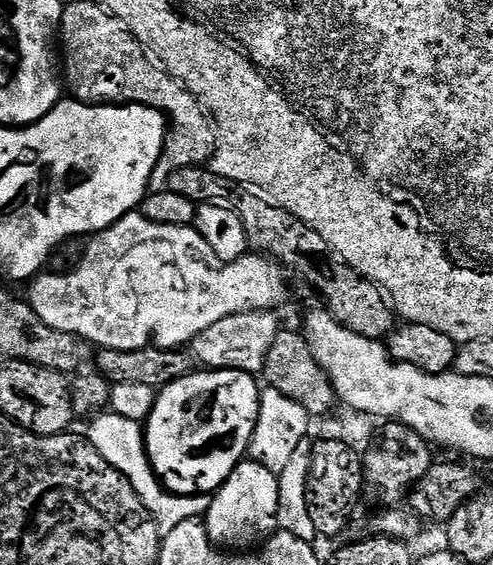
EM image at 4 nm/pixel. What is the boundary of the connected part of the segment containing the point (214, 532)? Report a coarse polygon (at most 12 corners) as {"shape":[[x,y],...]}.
{"shape":[[239,463],[204,522],[219,548],[279,530],[278,476]]}

